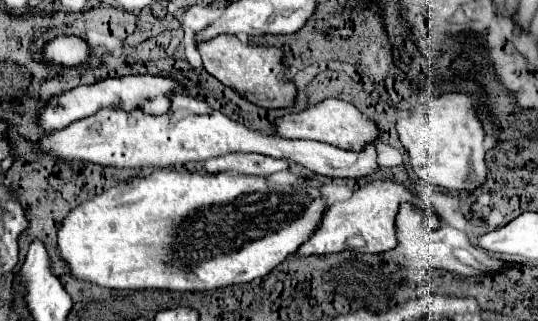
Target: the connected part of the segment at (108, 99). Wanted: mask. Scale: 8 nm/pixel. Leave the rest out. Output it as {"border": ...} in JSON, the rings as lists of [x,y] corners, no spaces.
{"border":[[[127,75],[127,77],[117,77],[117,79],[105,79],[95,85],[81,85],[67,93],[55,95],[51,99],[51,105],[39,113],[39,121],[45,131],[57,131],[71,125],[77,119],[89,117],[91,113],[95,113],[95,109],[101,109],[107,105],[119,105],[123,109],[133,109],[135,105],[143,105],[143,109],[147,109],[149,113],[165,113],[169,91],[185,93],[185,89],[169,77],[165,79],[165,77],[155,77],[155,75]]]}

